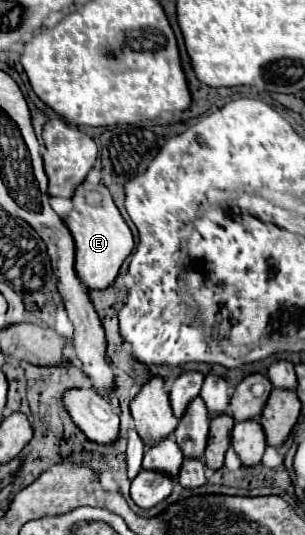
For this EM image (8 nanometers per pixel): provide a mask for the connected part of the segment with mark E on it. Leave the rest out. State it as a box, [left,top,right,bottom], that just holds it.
[64,183,134,291]

